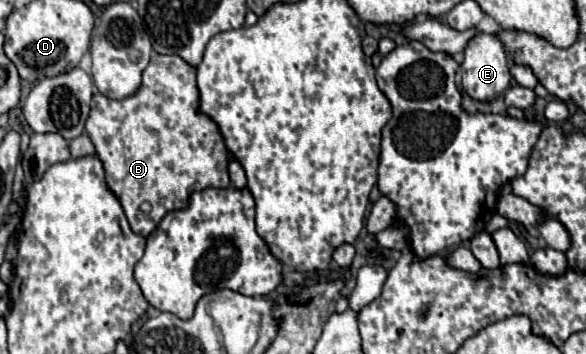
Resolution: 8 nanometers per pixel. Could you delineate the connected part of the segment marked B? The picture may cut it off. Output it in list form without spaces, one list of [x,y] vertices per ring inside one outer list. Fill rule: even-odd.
[[[154,53],[142,73],[142,85],[134,95],[116,101],[96,93],[90,107],[86,133],[104,165],[104,181],[122,203],[134,233],[148,237],[168,211],[186,207],[194,191],[230,187],[224,141],[216,125],[196,111],[196,67],[178,55]],[[142,201],[152,205],[152,211],[146,215],[138,209]]]

